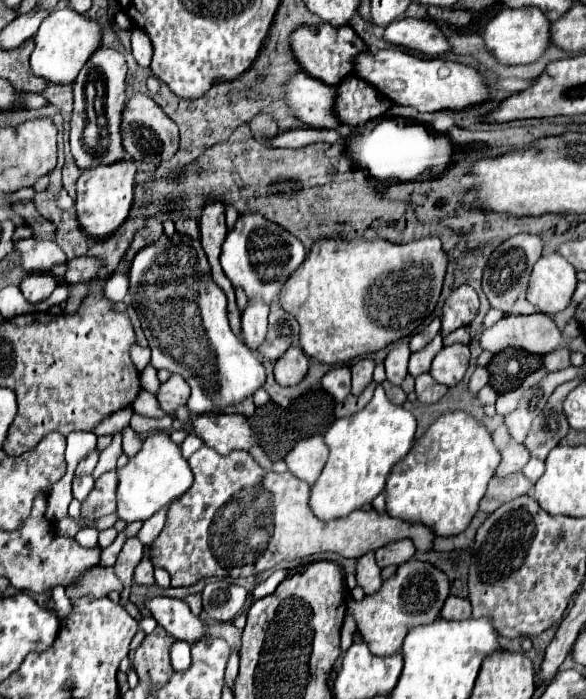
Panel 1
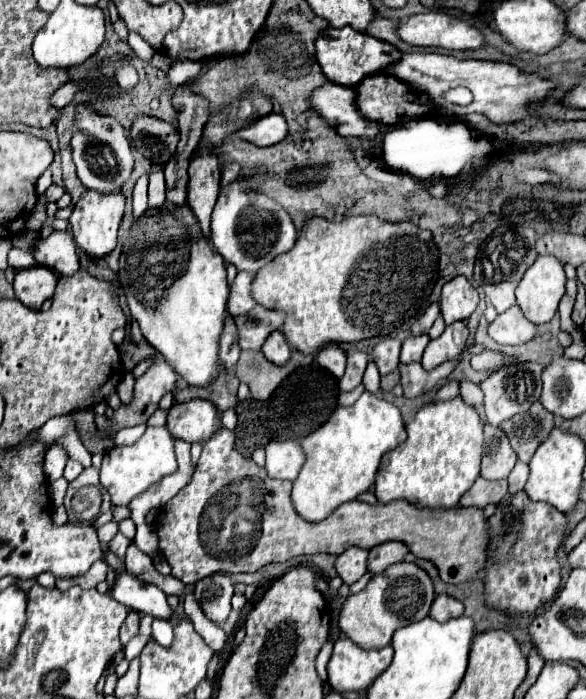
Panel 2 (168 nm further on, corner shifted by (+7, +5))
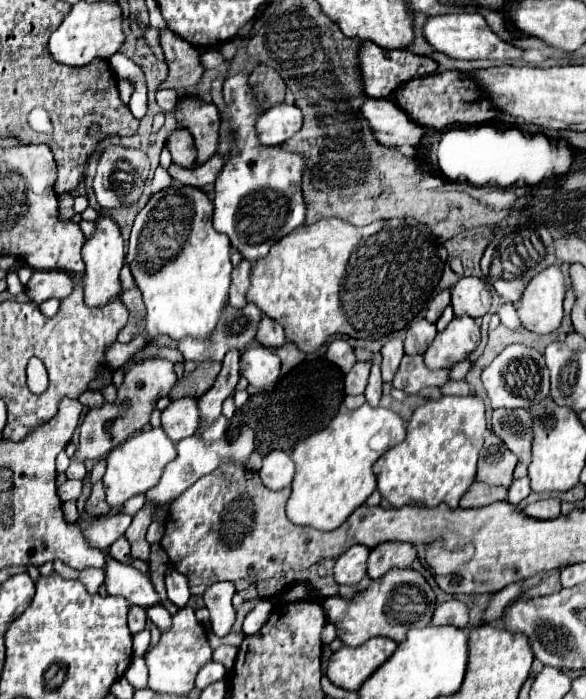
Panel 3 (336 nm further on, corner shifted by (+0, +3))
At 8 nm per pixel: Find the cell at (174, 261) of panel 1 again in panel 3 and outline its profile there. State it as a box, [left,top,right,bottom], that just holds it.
[106,182,230,370]

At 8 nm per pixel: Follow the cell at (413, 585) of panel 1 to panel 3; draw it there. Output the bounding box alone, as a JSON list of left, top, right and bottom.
[322,568,436,646]

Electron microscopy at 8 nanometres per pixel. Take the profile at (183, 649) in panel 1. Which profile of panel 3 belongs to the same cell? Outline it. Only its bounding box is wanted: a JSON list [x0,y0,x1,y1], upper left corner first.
[146,604,172,632]

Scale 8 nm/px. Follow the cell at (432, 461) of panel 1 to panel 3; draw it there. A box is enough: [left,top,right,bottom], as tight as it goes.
[374,396,486,508]

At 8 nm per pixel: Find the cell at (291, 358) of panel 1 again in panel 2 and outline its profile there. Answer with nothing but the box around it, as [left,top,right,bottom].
[261,332,291,366]

